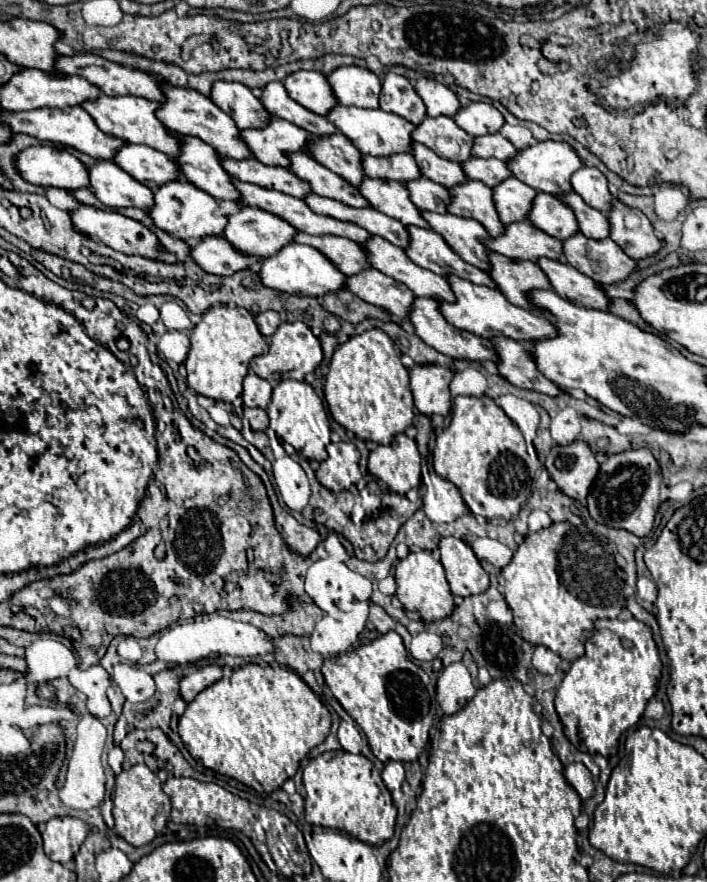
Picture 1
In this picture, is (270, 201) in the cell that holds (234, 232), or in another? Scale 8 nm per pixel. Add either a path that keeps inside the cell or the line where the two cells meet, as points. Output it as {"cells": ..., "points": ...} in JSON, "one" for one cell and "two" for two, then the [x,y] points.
{"cells":"two","points":[[241,207],[263,209],[263,211],[272,213],[283,221],[287,221],[298,232]]}

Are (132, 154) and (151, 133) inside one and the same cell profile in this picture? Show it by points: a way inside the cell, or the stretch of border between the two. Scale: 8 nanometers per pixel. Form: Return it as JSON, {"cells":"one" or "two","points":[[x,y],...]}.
{"cells":"two","points":[[126,144],[130,143],[148,145],[150,148],[157,149],[158,152],[165,153],[165,155],[168,155],[170,158],[174,158]]}

